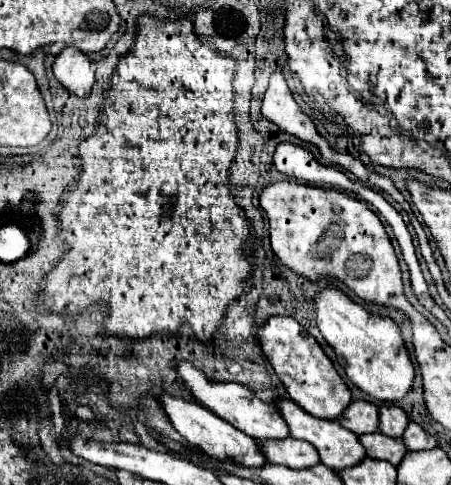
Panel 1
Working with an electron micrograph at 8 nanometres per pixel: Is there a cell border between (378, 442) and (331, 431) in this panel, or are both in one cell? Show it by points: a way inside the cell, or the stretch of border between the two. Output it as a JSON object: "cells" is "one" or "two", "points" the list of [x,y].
{"cells":"two","points":[[359,436],[363,448],[366,450],[367,456]]}

